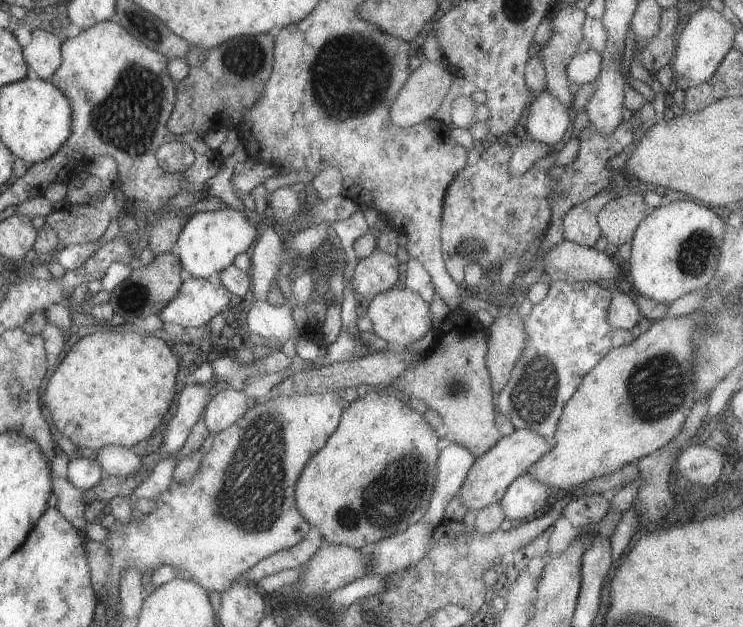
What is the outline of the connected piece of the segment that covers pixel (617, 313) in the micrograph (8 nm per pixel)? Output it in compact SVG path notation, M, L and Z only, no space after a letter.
M619 290L612 293L605 318L611 328L630 331L641 317L637 305L633 303L628 294Z

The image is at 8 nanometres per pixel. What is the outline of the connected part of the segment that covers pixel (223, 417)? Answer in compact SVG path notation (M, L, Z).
M224 389L212 393L201 420L212 434L227 428L248 409L246 396L238 390Z

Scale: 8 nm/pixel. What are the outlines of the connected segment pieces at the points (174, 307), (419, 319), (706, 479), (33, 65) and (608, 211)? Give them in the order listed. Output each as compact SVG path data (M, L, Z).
M185 278L175 298L156 314L170 329L173 325L202 326L207 324L215 314L232 317L229 310L231 292L225 290L219 282L211 284L205 278Z
M402 286L397 289L378 291L373 298L364 304L364 312L371 321L375 336L385 340L389 346L407 347L423 338L431 327L429 304L423 301L417 292Z
M695 439L687 448L681 449L675 458L677 475L701 486L716 484L724 461L722 450L707 447L700 439Z
M41 28L31 30L30 36L29 44L21 47L25 64L35 72L38 79L49 81L61 62L62 38Z
M631 191L627 195L621 194L608 200L597 213L601 235L616 247L629 242L637 225L650 210L639 191Z

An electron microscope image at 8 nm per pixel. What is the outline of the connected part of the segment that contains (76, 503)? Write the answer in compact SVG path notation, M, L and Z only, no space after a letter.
M51 473L51 492L57 496L57 510L59 514L85 537L85 518L83 518L84 506L83 491L75 488L67 479L57 477Z

